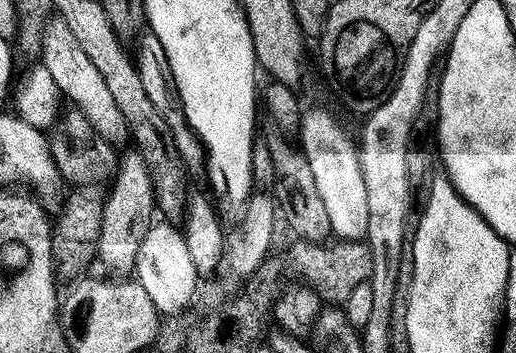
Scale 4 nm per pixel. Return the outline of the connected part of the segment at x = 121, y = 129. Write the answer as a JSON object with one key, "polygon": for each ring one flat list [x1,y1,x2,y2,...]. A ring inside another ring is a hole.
{"polygon":[[53,16,42,30,42,50,39,55,42,66,51,73,57,84,60,95,69,98,89,122,90,126,101,136,102,141,118,144,128,137,128,128,124,116,115,105,113,95,106,87,105,79,91,63,89,56,83,51,73,31,67,26,63,18]]}

